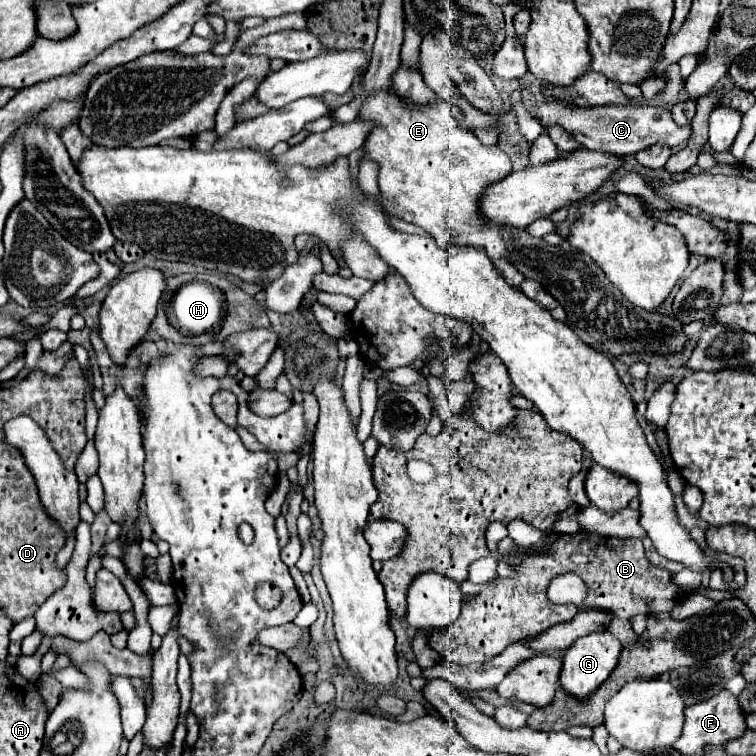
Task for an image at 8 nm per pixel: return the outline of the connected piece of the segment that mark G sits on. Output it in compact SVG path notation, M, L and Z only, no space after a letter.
M594 632L584 638L578 638L562 656L562 674L560 674L560 686L566 694L574 696L578 702L586 702L598 686L612 674L612 670L618 664L622 646L610 632Z

